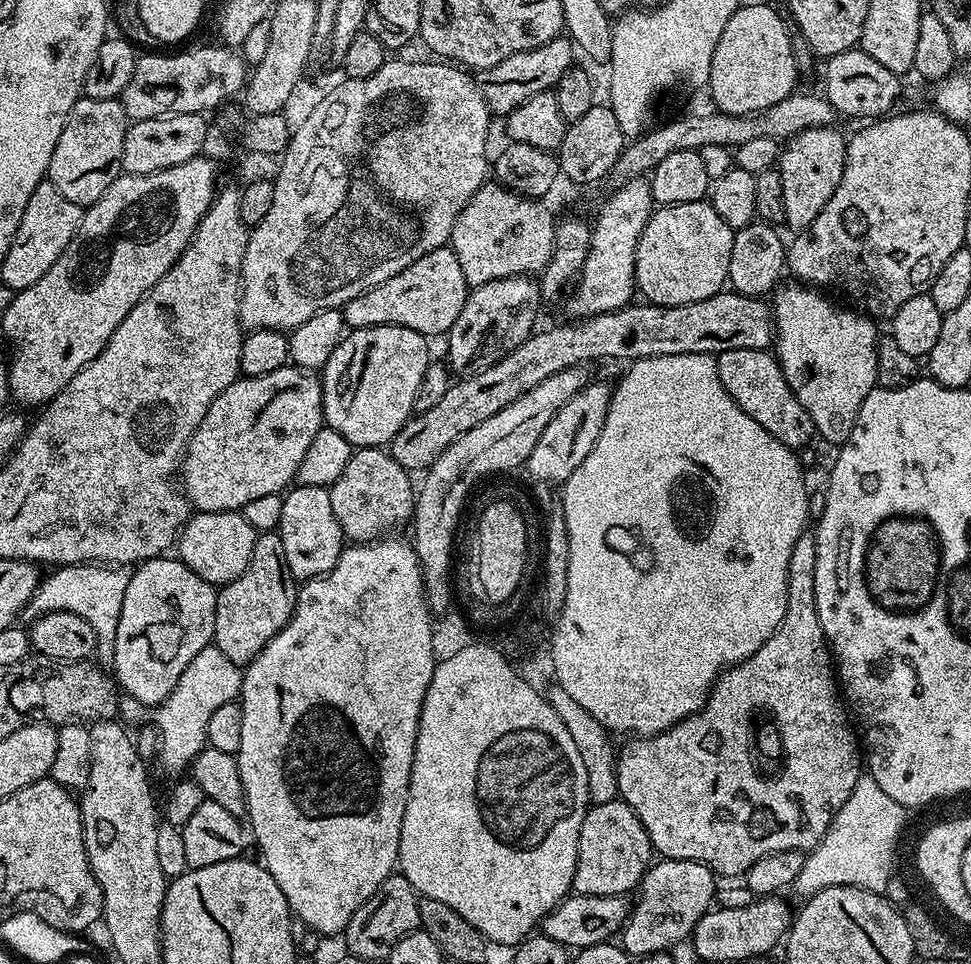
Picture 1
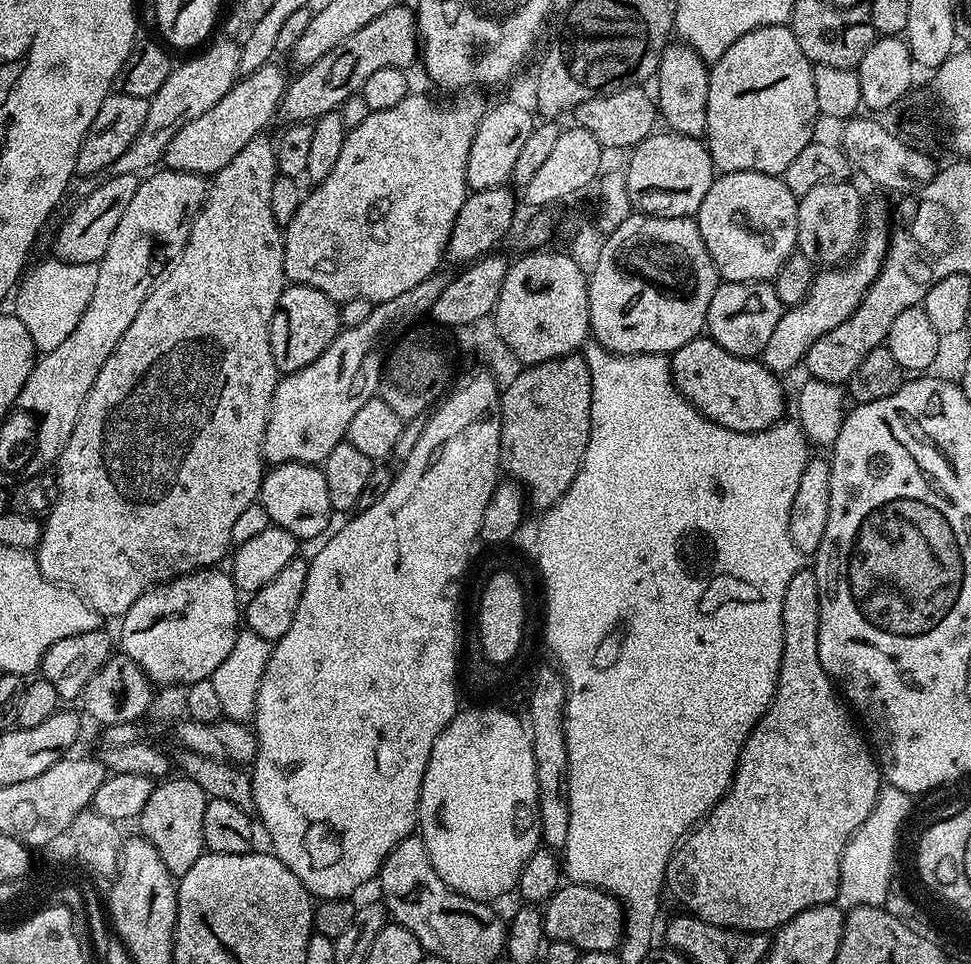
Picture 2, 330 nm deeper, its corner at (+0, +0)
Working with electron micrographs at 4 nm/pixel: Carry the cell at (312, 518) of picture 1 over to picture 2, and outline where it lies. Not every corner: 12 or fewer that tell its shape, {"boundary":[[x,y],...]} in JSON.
{"boundary":[[269,467],[258,502],[300,542],[334,519],[323,467]]}

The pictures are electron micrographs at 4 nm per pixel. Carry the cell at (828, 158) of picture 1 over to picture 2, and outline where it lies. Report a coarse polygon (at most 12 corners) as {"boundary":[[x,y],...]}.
{"boundary":[[852,182],[798,200],[796,246],[816,266],[857,251],[866,204]]}

